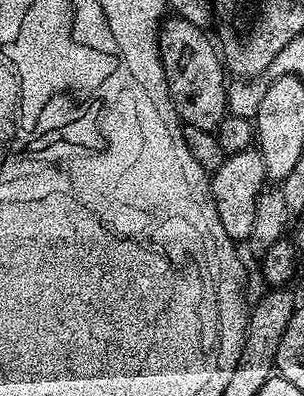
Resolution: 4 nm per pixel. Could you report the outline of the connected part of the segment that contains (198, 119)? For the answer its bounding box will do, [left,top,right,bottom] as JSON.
[161,16,227,131]

